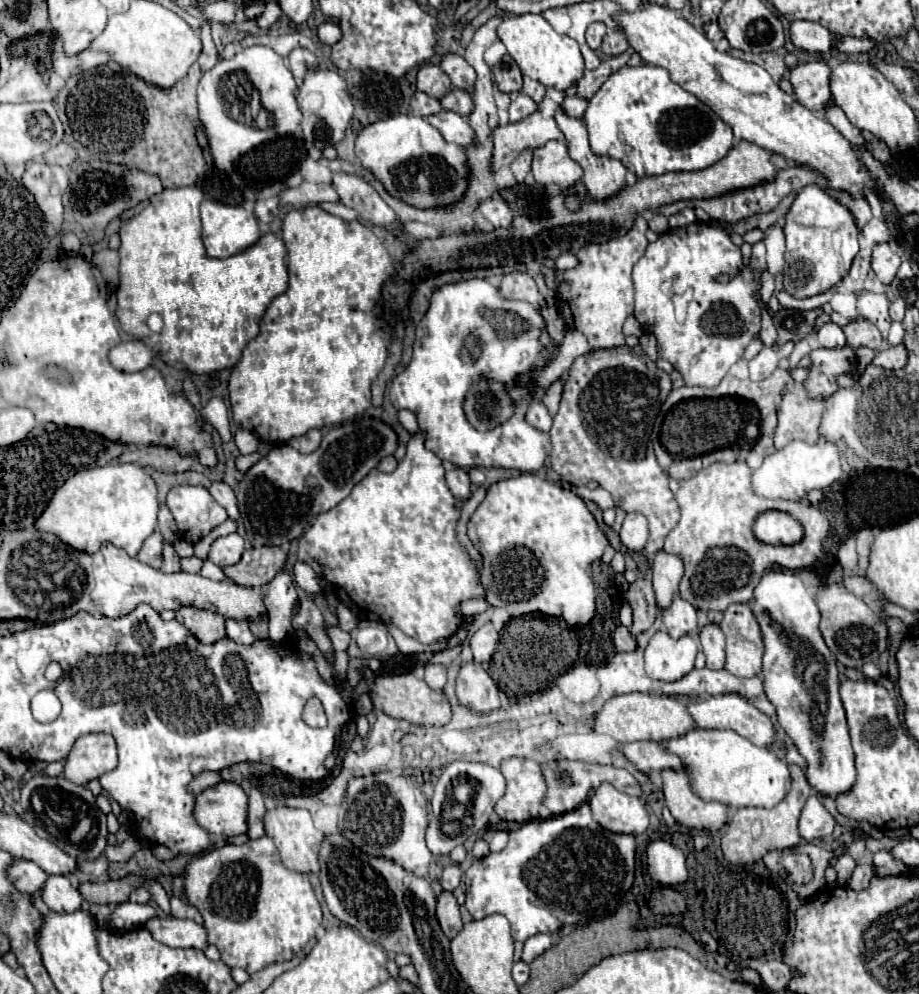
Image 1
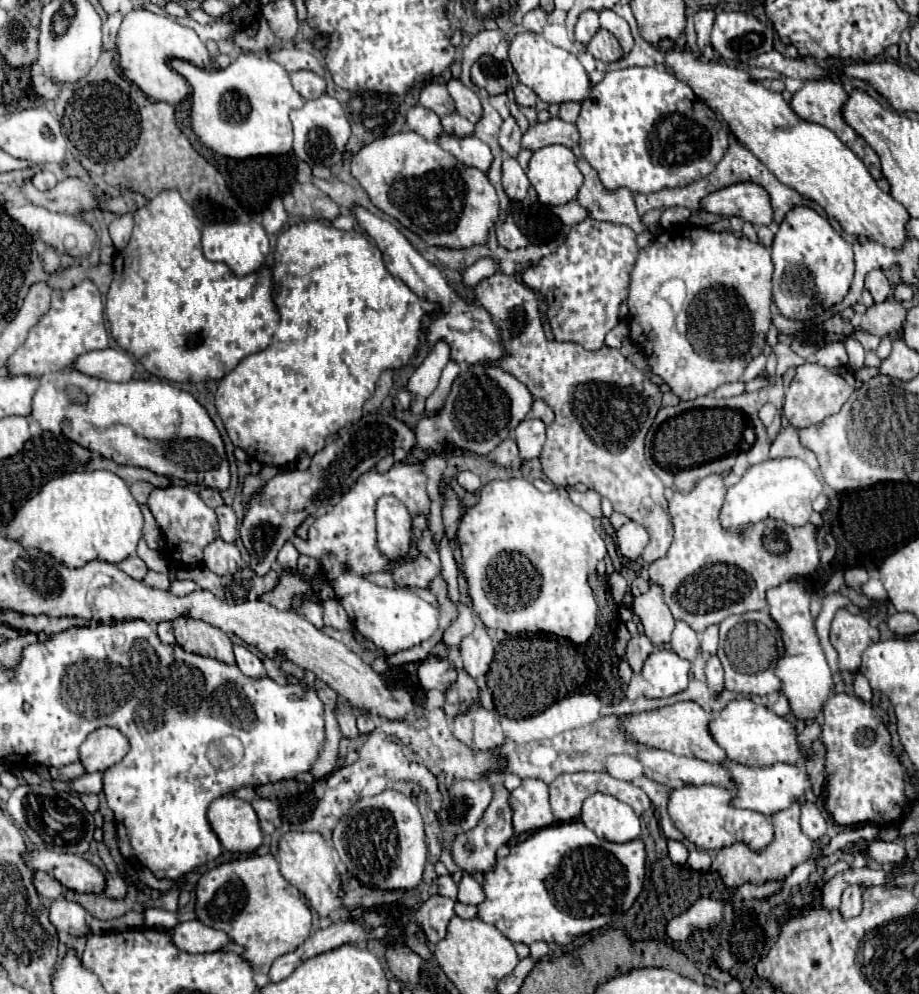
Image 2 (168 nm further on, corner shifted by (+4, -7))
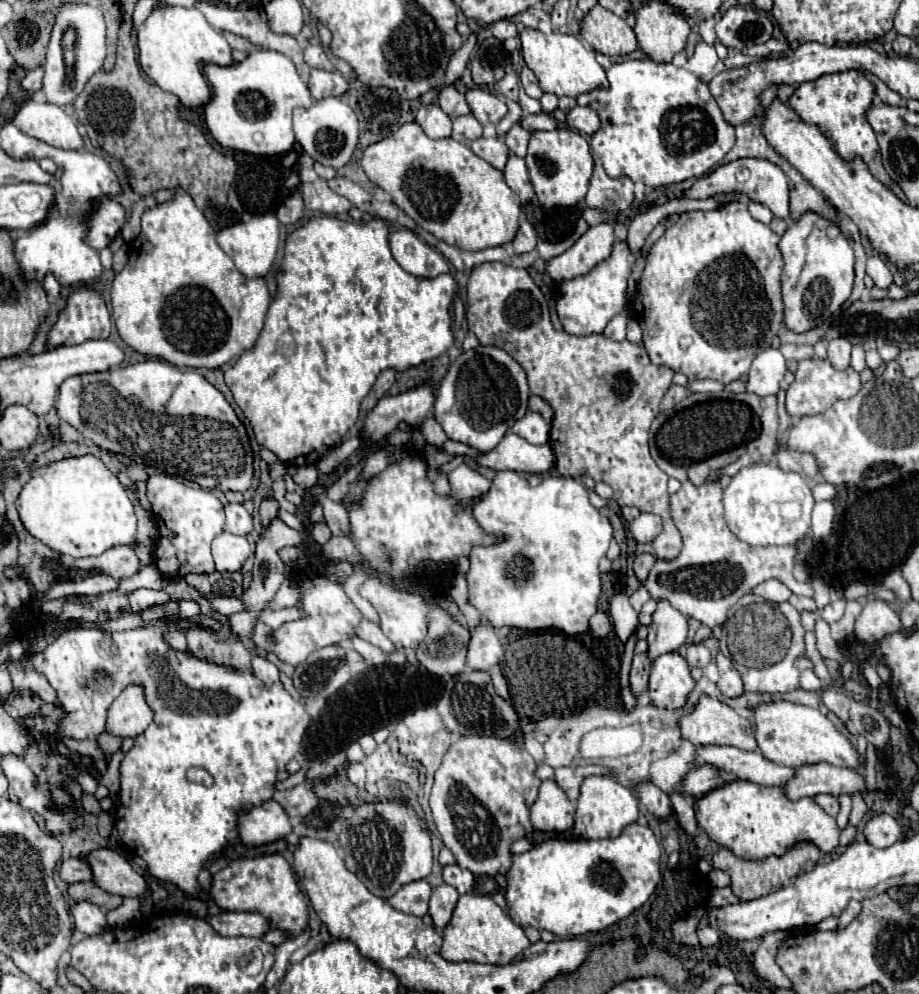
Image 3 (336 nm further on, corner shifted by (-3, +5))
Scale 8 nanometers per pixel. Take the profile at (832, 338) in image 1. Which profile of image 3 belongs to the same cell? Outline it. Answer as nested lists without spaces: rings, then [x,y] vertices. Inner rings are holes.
[[[832,339],[828,343],[828,361],[836,367],[836,369],[846,369],[850,365],[850,341],[848,339]]]

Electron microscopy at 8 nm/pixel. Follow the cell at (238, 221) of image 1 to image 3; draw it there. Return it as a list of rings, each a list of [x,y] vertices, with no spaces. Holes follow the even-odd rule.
[[[272,213],[266,215],[254,215],[248,223],[234,223],[230,227],[224,227],[216,233],[216,241],[222,247],[222,251],[232,257],[232,261],[236,263],[236,267],[240,269],[240,273],[244,273],[246,277],[264,277],[276,257],[278,251],[278,241],[280,241],[280,233],[278,233],[278,219]]]

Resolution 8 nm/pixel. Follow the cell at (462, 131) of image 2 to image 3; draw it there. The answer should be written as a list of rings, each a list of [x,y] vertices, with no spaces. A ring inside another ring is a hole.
[[[472,113],[456,117],[452,119],[452,123],[454,123],[452,137],[464,145],[468,145],[468,141],[474,141],[476,137],[482,135],[482,123]]]

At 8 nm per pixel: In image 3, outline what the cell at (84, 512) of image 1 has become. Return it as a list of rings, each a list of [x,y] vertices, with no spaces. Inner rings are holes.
[[[94,455],[60,459],[38,469],[22,487],[16,509],[20,521],[36,539],[72,559],[98,557],[114,545],[134,543],[134,505],[118,477]]]

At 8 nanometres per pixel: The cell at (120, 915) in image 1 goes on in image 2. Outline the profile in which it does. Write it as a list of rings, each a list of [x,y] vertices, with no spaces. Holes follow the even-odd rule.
[[[149,907],[145,909],[145,925],[147,927],[155,927],[155,929],[161,929],[161,931],[169,931],[177,925],[177,915],[175,913],[169,913],[169,911],[163,911],[163,909],[155,909],[155,907]]]

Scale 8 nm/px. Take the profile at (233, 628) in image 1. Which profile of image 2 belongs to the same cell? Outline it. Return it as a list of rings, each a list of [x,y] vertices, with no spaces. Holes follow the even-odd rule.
[[[235,645],[235,659],[237,667],[247,675],[247,677],[265,677],[265,667],[259,657],[255,657],[249,649]]]

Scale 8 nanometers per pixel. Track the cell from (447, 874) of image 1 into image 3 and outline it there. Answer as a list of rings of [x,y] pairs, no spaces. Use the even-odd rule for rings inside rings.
[[[458,865],[444,867],[444,881],[452,885],[460,895],[474,891],[474,875],[468,869],[462,869]]]

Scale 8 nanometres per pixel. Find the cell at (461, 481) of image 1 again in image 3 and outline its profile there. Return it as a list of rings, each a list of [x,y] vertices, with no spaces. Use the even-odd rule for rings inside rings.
[[[480,623],[470,631],[468,643],[468,667],[486,671],[492,665],[498,665],[504,655],[502,643],[490,623]]]

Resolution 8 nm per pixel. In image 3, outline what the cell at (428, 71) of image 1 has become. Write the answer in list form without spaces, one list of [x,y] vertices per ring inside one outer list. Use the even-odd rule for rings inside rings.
[[[448,85],[444,87],[440,93],[438,93],[438,105],[450,115],[450,117],[460,117],[464,113],[470,111],[464,95],[454,87],[454,85]]]

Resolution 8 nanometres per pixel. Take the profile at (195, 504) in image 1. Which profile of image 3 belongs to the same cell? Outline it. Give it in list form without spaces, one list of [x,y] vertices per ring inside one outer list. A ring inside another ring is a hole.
[[[150,475],[146,481],[146,495],[152,503],[152,513],[158,527],[158,545],[154,551],[154,565],[166,577],[182,577],[184,573],[214,573],[210,543],[224,531],[224,505],[214,491],[204,489],[192,481],[170,475]]]

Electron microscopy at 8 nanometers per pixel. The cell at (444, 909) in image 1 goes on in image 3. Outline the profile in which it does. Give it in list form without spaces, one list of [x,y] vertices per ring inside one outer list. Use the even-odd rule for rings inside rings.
[[[442,883],[442,885],[434,887],[432,897],[430,897],[428,915],[432,917],[432,921],[434,921],[438,931],[442,931],[448,925],[458,897],[460,897],[458,891],[452,885],[448,885],[448,883]]]

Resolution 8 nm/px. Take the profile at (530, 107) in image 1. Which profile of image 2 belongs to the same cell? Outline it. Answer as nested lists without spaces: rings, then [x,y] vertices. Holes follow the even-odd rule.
[[[513,117],[503,121],[501,133],[499,133],[499,145],[511,157],[517,157],[517,153],[521,151],[521,131],[519,131],[519,127],[517,127]]]

